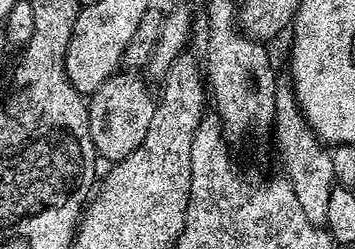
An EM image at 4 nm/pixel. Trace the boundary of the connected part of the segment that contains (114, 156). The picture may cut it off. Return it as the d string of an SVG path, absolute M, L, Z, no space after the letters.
M117 70L87 97L92 145L108 162L126 158L126 154L138 150L138 146L142 146L142 138L146 138L146 130L150 130L158 100L154 92L152 96L147 82L140 80L140 75L136 70Z

